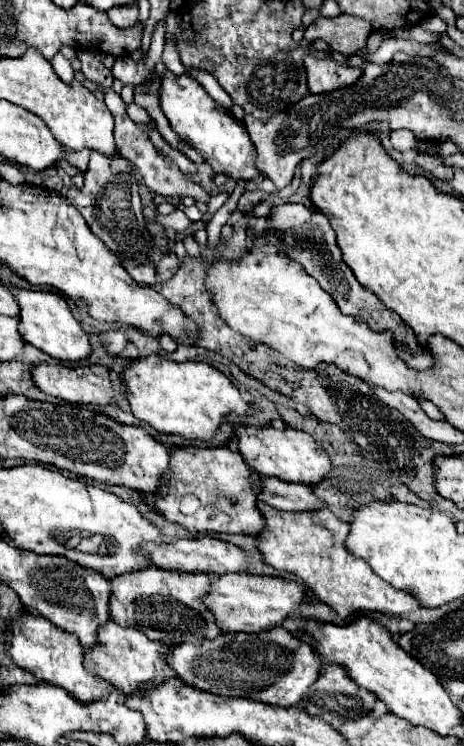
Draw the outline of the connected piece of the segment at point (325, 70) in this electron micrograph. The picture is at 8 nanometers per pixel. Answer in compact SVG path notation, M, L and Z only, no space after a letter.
M309 55L305 57L305 69L307 69L309 93L313 95L331 93L335 89L353 85L363 75L359 67L337 63L333 59L313 59Z

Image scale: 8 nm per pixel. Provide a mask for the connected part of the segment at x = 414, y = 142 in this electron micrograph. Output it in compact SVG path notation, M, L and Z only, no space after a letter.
M407 129L392 131L390 134L390 141L393 147L400 152L407 150L420 150L418 148L418 144L421 140L419 140L411 131Z

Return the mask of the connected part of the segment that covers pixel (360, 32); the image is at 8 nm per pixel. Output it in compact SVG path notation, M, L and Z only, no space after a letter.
M339 15L335 19L319 17L313 25L307 27L305 39L315 41L321 37L331 49L343 55L355 55L367 45L367 39L373 33L383 33L383 37L393 37L391 29L385 27L373 29L371 21L367 19L359 19L353 15Z

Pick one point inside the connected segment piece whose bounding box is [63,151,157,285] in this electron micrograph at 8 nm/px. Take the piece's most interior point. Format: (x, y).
(109, 200)

